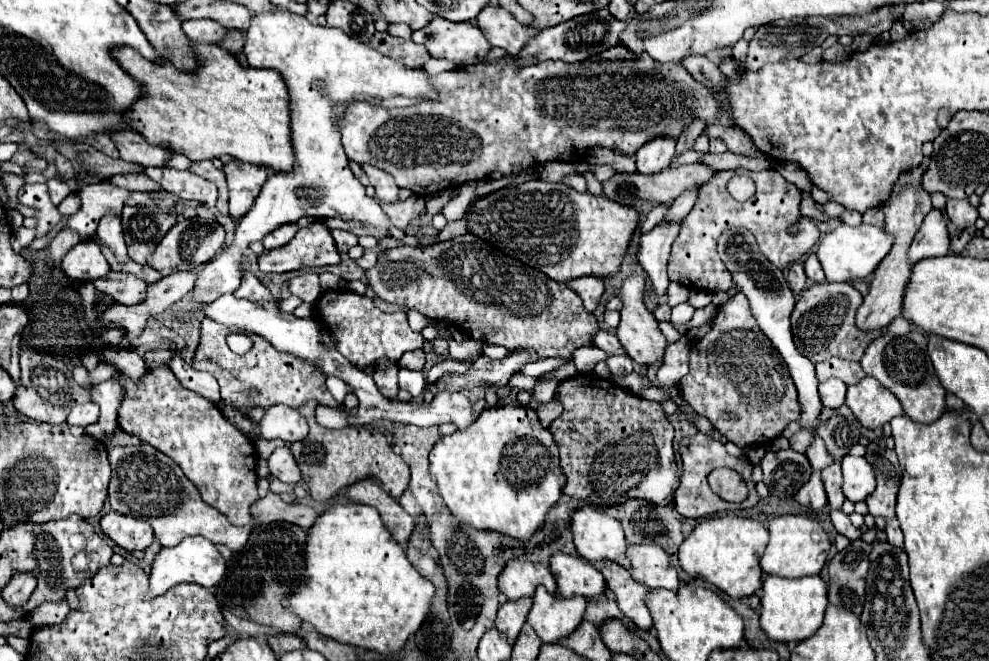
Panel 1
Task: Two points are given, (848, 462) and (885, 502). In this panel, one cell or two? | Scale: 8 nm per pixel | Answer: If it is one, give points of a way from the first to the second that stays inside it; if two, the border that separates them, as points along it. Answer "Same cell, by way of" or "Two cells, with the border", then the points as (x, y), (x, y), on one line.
Two cells, with the border (864, 457), (865, 460), (868, 460), (868, 463), (871, 465), (871, 468), (873, 468), (876, 476), (875, 491), (872, 494), (869, 494), (865, 501)

